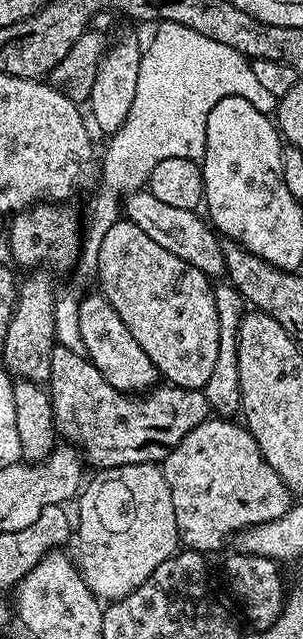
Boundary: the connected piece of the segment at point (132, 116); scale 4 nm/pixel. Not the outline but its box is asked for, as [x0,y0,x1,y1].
[55,21,278,352]

